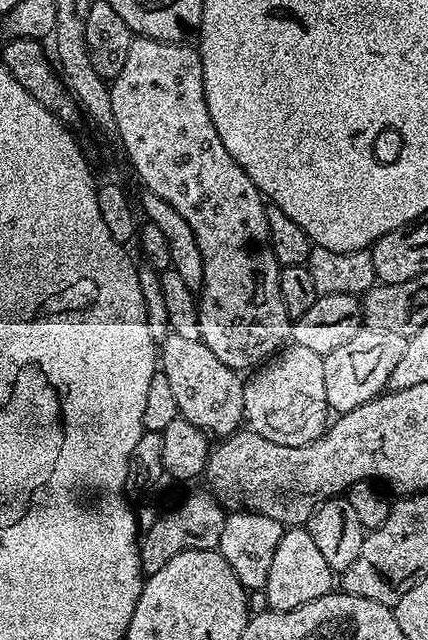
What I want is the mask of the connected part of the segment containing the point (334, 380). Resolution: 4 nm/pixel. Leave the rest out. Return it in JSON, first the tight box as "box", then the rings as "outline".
{"box":[322,327,407,413],"outline":[[[366,327],[351,337],[345,345],[332,349],[332,353],[322,356],[324,367],[324,388],[327,405],[334,413],[351,411],[387,390],[392,369],[400,357],[404,357],[407,336],[400,333],[384,333],[380,329]]]}

